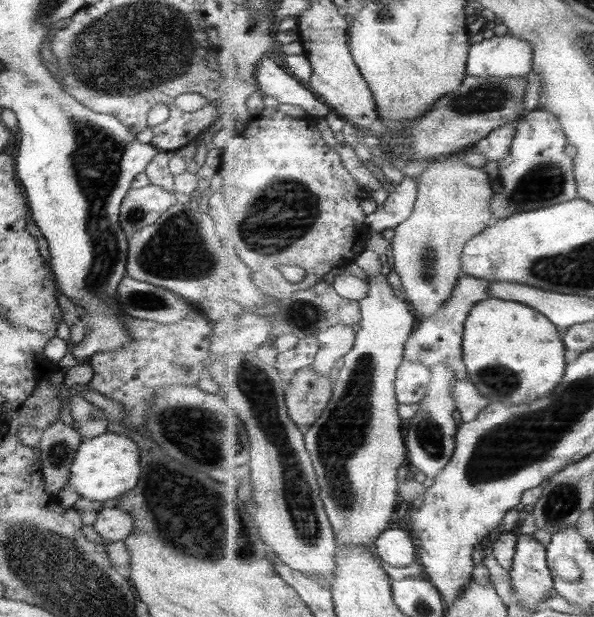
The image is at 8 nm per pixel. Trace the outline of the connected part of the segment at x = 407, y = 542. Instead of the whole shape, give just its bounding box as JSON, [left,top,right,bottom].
[375,528,419,567]

